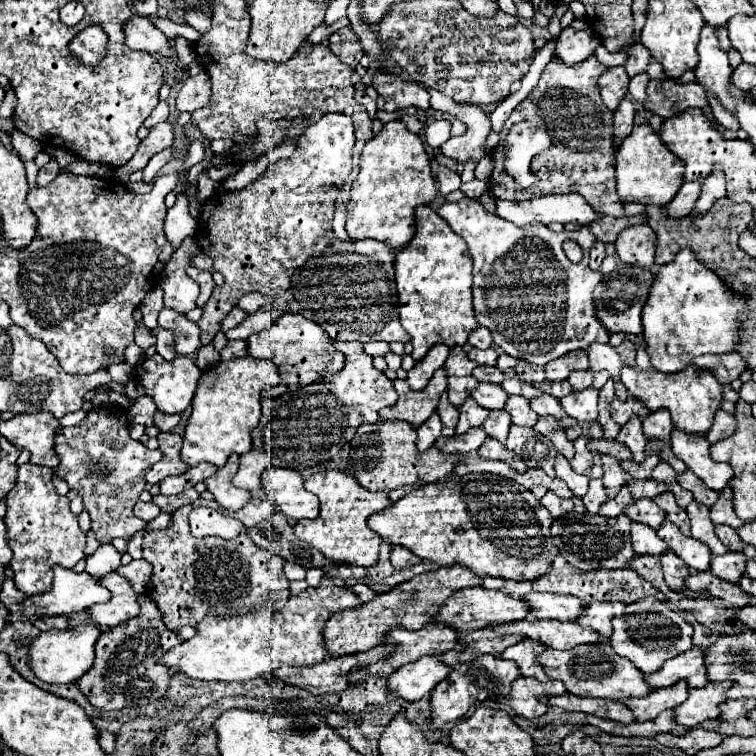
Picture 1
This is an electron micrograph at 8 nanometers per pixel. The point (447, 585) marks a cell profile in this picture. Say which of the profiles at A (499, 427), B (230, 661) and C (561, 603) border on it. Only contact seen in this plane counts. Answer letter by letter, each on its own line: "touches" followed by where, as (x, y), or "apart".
A: apart
B: touches (326, 622)
C: apart

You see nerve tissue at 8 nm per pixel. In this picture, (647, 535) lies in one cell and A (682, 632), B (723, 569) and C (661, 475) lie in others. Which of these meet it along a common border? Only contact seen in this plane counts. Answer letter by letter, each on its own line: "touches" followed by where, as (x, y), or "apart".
A: apart
B: apart
C: apart

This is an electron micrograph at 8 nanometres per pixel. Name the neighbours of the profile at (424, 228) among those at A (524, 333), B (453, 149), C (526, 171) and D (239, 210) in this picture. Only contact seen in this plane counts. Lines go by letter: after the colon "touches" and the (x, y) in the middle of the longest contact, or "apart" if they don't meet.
A: touches (471, 260)
B: apart
C: apart
D: touches (398, 299)

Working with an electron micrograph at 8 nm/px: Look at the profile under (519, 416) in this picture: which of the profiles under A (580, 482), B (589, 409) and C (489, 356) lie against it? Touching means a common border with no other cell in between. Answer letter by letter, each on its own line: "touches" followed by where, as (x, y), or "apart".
A: apart
B: apart
C: apart

